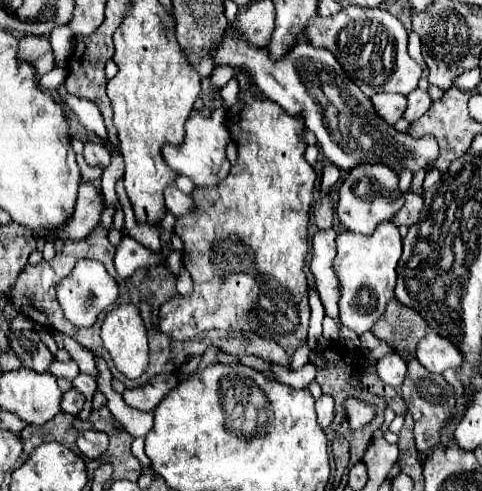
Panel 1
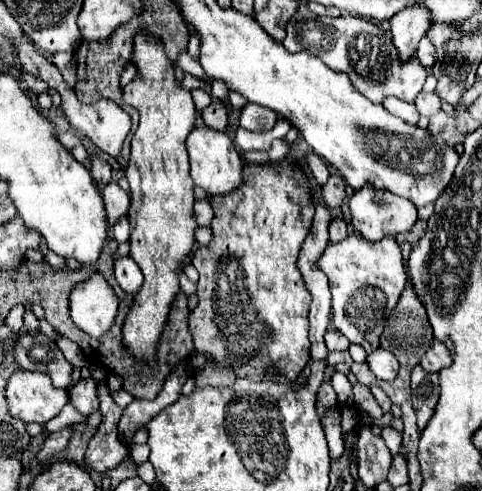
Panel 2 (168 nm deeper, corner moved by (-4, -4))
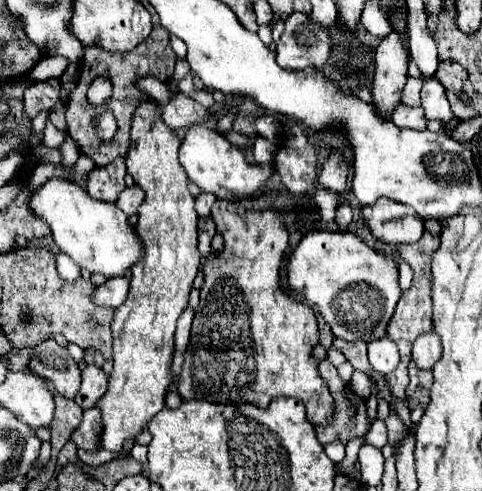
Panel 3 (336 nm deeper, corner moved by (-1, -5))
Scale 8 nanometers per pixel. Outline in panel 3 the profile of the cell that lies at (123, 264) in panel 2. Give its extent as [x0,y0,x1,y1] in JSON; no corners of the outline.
[93,277,129,309]

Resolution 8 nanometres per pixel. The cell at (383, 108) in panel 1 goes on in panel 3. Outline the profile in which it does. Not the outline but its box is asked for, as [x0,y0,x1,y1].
[391,103,427,131]

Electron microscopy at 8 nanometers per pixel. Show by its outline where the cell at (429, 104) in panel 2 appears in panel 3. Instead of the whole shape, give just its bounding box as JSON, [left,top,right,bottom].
[421,79,455,123]

